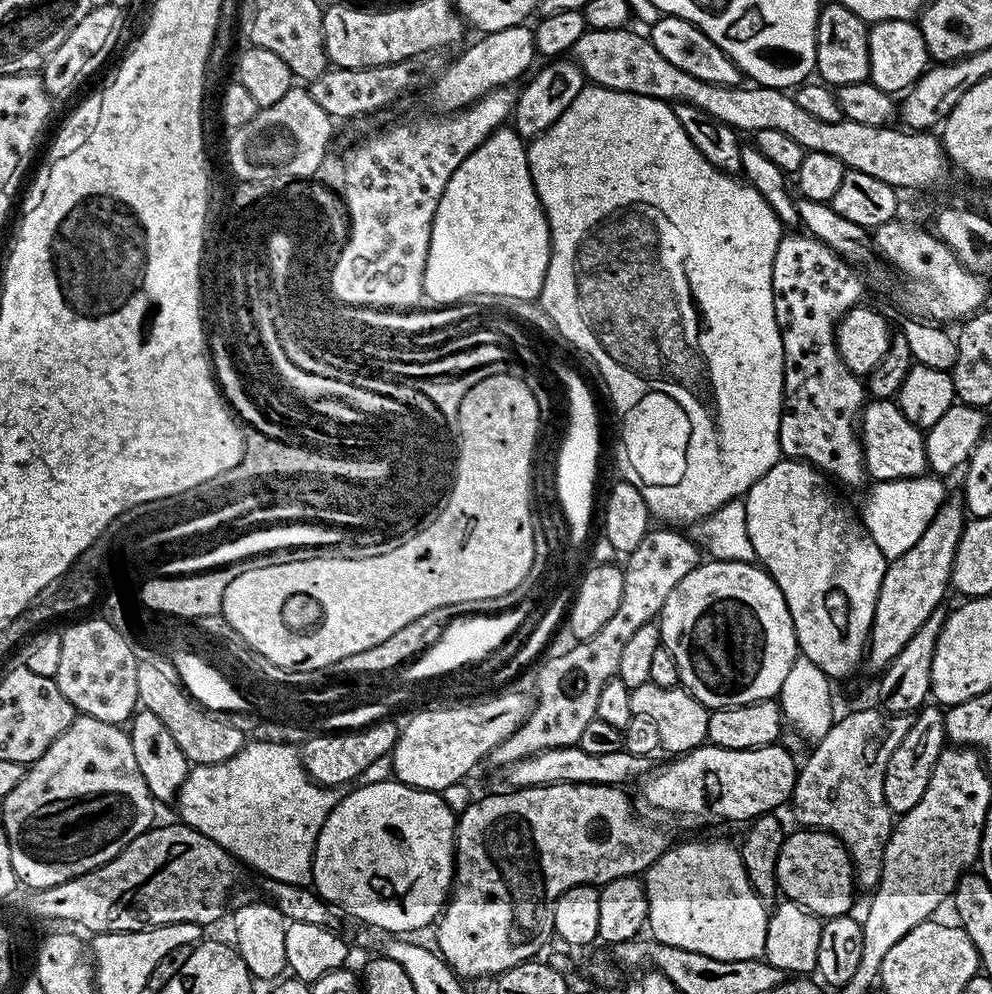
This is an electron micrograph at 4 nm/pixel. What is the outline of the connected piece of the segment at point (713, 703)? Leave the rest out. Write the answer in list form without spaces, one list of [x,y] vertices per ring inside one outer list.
[[[713,559],[701,562],[670,590],[670,598],[666,598],[658,617],[658,627],[662,647],[670,650],[674,662],[678,662],[680,684],[709,710],[746,706],[750,702],[779,697],[786,673],[798,655],[796,631],[786,598],[775,580],[755,563]]]

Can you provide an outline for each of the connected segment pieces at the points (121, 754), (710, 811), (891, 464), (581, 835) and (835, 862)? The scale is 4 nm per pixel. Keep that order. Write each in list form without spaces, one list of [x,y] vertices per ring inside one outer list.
[[[77,715],[75,722],[54,741],[50,750],[46,750],[46,754],[42,754],[42,758],[38,758],[30,765],[24,773],[22,782],[18,782],[18,786],[14,786],[14,790],[10,790],[10,794],[6,794],[6,798],[2,802],[2,808],[4,808],[2,831],[8,836],[10,866],[14,866],[17,881],[23,887],[25,884],[25,889],[28,890],[49,888],[50,886],[58,886],[67,880],[78,878],[82,874],[110,862],[122,849],[130,846],[130,842],[134,842],[134,838],[138,838],[138,834],[147,832],[149,828],[153,827],[152,807],[154,807],[152,795],[138,770],[138,762],[134,762],[134,746],[132,745],[131,735],[119,724],[98,722],[98,718]]]
[[[707,742],[692,752],[677,755],[665,768],[651,773],[643,781],[644,800],[661,808],[664,812],[673,812],[676,816],[693,816],[696,820],[744,820],[751,822],[757,816],[775,813],[792,799],[794,782],[798,771],[798,760],[795,760],[779,743],[750,750],[726,750]]]
[[[869,399],[858,417],[858,435],[864,451],[864,470],[873,481],[913,480],[929,471],[924,432],[908,421],[895,399]]]
[[[543,784],[533,788],[517,788],[515,790],[503,790],[493,796],[484,796],[477,804],[472,804],[463,813],[459,813],[456,822],[456,870],[452,881],[452,891],[449,895],[444,911],[440,913],[435,925],[436,944],[441,956],[447,964],[456,971],[457,976],[489,976],[510,970],[514,966],[524,964],[526,961],[539,957],[540,947],[544,944],[544,924],[551,926],[554,922],[554,906],[556,900],[563,892],[570,890],[579,884],[603,886],[609,884],[614,878],[623,876],[640,876],[647,873],[648,868],[656,859],[668,851],[670,841],[668,836],[660,828],[647,824],[636,817],[632,804],[623,787],[610,784]]]
[[[796,830],[796,833],[785,835],[782,850],[778,850],[778,886],[783,899],[792,900],[815,916],[846,916],[853,911],[852,895],[858,892],[856,874],[852,871],[852,860],[840,839],[829,832],[815,830]]]

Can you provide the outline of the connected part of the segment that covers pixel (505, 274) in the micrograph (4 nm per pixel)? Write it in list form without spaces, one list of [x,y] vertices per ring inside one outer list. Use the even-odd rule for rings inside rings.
[[[502,126],[497,132],[492,132],[486,138],[486,142],[482,142],[482,146],[478,146],[478,150],[474,150],[466,158],[466,162],[462,162],[462,166],[458,166],[458,170],[454,170],[454,174],[450,174],[450,182],[446,182],[446,190],[442,190],[442,198],[438,202],[438,210],[434,214],[434,222],[432,223],[432,233],[430,234],[430,254],[426,260],[426,266],[424,267],[424,294],[430,301],[433,300],[433,305],[436,306],[449,306],[455,305],[457,302],[467,301],[469,298],[476,298],[472,296],[479,296],[479,298],[485,298],[488,295],[502,295],[511,298],[524,299],[529,301],[535,301],[540,295],[542,286],[544,285],[544,279],[546,278],[546,270],[548,269],[548,263],[550,262],[550,254],[552,253],[552,243],[550,242],[550,230],[548,229],[548,219],[544,213],[544,208],[540,204],[540,199],[536,193],[536,187],[532,181],[532,175],[530,174],[530,166],[528,165],[528,144],[525,137],[519,136],[516,133],[515,127]]]

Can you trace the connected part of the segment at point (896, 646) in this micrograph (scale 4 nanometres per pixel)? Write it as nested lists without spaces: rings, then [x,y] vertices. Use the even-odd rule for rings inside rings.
[[[949,495],[934,514],[930,526],[922,530],[922,538],[918,538],[918,542],[910,546],[906,554],[895,557],[889,563],[874,610],[872,635],[868,637],[867,667],[876,668],[875,670],[887,668],[898,650],[902,650],[902,646],[910,642],[914,630],[918,630],[918,626],[922,626],[922,622],[930,618],[934,609],[945,603],[944,591],[949,591],[950,588],[954,554],[958,550],[965,523],[966,509],[963,499],[959,495]]]

